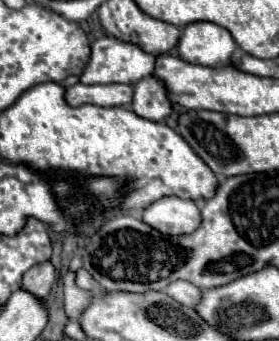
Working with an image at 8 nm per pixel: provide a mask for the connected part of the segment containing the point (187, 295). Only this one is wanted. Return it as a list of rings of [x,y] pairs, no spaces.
[[[189,281],[171,283],[165,289],[165,293],[171,295],[173,299],[177,299],[181,305],[187,305],[187,307],[195,307],[201,301],[201,289],[195,287],[193,283],[189,283]]]

